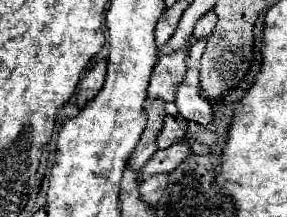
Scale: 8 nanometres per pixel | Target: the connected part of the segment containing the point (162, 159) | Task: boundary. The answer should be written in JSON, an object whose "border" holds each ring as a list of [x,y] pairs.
{"border":[[[183,141],[177,143],[177,145],[173,145],[173,147],[169,147],[169,149],[157,151],[157,153],[145,163],[145,167],[139,169],[141,181],[145,181],[145,179],[149,179],[149,177],[153,177],[153,175],[159,175],[159,173],[169,173],[169,171],[173,171],[189,153],[191,153],[191,149],[189,149],[189,145],[183,143]]]}

